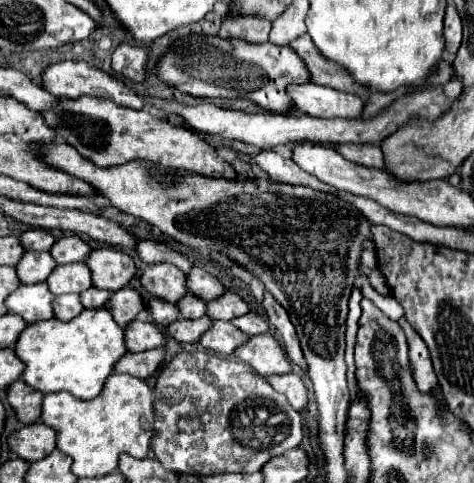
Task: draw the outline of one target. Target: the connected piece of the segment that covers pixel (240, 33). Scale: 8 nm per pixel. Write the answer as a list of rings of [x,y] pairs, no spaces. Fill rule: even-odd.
[[[234,17],[226,19],[220,27],[218,37],[222,39],[244,39],[248,43],[266,43],[270,33],[270,23],[256,17]]]

